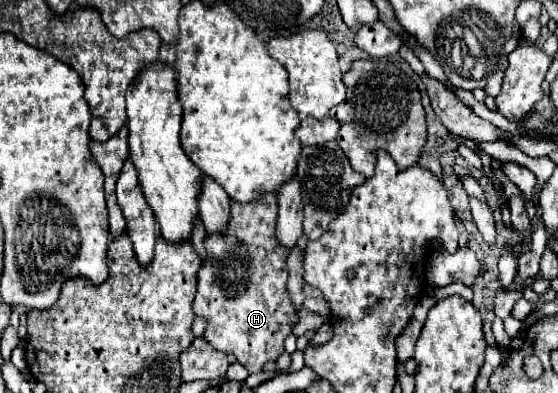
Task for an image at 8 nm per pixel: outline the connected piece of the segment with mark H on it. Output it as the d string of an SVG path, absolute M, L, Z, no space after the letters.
M268 194L256 202L240 204L232 200L232 216L226 236L206 236L204 246L208 258L198 272L198 292L194 298L196 316L206 320L204 338L212 348L224 354L236 356L236 360L248 372L260 372L268 360L276 360L284 352L284 340L292 334L298 322L298 314L292 308L286 292L288 280L288 248L280 246L276 240L276 194Z

